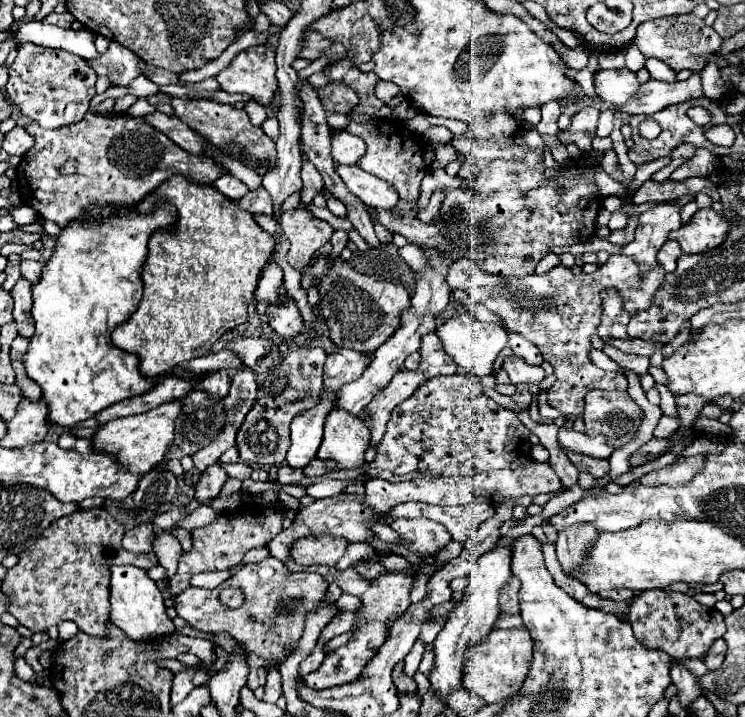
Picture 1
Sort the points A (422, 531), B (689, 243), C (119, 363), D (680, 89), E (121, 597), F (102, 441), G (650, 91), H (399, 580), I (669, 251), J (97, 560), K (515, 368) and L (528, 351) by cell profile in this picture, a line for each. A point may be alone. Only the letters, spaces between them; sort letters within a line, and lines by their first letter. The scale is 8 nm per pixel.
A
B
C
D G
E
F
H
I
J
K
L

